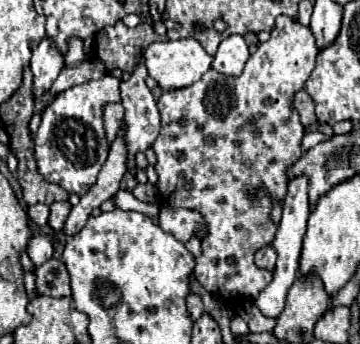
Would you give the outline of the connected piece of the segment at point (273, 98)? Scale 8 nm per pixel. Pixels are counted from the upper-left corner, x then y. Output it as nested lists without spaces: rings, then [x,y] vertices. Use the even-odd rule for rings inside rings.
[[[278,16],[270,40],[258,46],[240,76],[226,76],[210,68],[196,84],[186,88],[186,92],[180,92],[180,88],[166,90],[158,100],[162,130],[152,144],[158,158],[154,166],[158,174],[156,188],[162,194],[162,204],[200,210],[200,214],[204,214],[206,236],[202,238],[202,256],[196,258],[194,276],[224,304],[238,306],[254,302],[256,294],[272,282],[272,272],[260,270],[254,264],[254,254],[262,246],[268,246],[276,234],[276,224],[270,218],[272,204],[282,204],[288,184],[288,166],[296,164],[302,154],[304,126],[300,114],[292,110],[292,94],[304,88],[308,74],[314,70],[316,54],[318,48],[310,28],[286,16]]]

